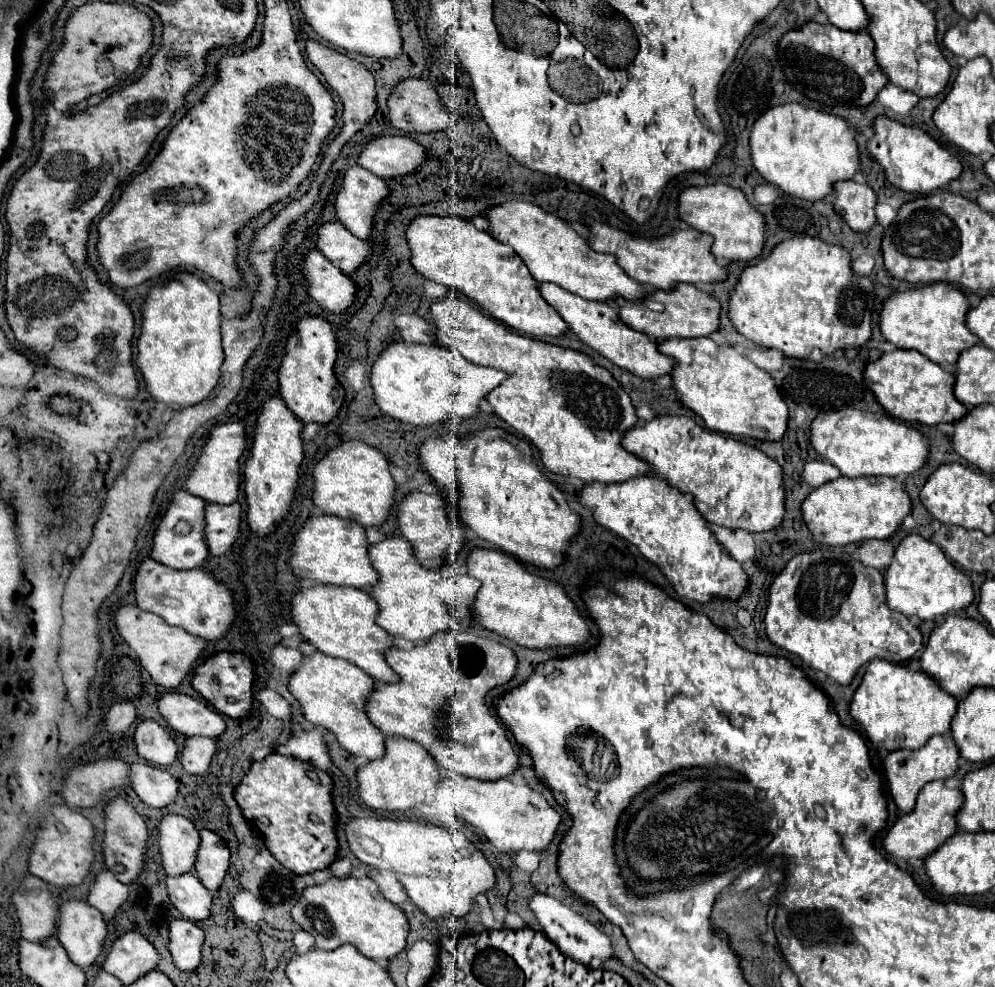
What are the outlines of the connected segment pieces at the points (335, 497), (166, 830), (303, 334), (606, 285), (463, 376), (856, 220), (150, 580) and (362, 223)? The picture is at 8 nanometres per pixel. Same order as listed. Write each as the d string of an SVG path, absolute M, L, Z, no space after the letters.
M351 440L331 448L313 468L311 498L325 514L355 520L361 526L379 526L391 512L395 482L389 474L387 458L365 442Z
M167 814L157 826L159 854L167 876L177 876L193 870L197 856L197 828L179 814Z
M305 314L297 318L297 334L291 334L285 344L285 356L277 370L279 392L289 410L303 422L327 424L337 416L343 402L343 388L333 374L333 364L337 358L337 342L331 324L315 314Z
M513 200L501 206L491 206L483 212L483 218L489 222L489 234L497 242L511 246L537 282L553 282L571 294L603 302L613 300L615 296L637 300L645 294L643 288L615 262L615 256L591 250L587 242L575 230L567 228L559 216L543 212L543 208L531 202Z
M391 342L373 364L371 388L377 406L389 416L413 424L431 426L443 418L471 418L477 414L479 402L505 380L505 372L477 366L465 360L457 350L445 346L425 346L409 342Z
M853 180L835 182L833 186L835 212L845 220L845 224L855 232L867 232L875 224L875 204L877 196L867 184L857 184Z
M151 558L143 560L135 574L135 602L141 610L161 616L169 626L183 628L193 636L207 640L217 640L225 636L227 628L235 618L233 596L229 590L217 582L203 568L195 570L173 570L163 564L153 562Z
M351 166L333 198L335 220L349 228L357 238L367 240L373 228L373 214L385 196L387 184L383 178L361 166Z

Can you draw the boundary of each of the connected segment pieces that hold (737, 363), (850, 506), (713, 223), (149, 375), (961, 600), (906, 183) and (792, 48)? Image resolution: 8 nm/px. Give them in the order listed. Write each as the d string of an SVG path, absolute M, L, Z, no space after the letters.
M667 338L659 342L659 352L667 354L675 360L675 368L671 372L673 388L677 390L681 404L693 410L709 430L717 430L731 436L749 436L757 440L781 440L787 430L787 408L781 400L781 394L775 386L775 380L745 356L735 352L727 344L717 344L711 338Z
M861 476L835 478L815 488L801 504L803 520L811 530L815 542L825 546L845 546L869 538L889 538L911 512L911 500L903 482L889 476Z
M711 184L711 186L687 186L681 190L677 200L679 218L701 232L713 236L711 254L719 260L753 260L761 254L765 242L765 222L763 216L747 202L745 194L727 184Z
M175 272L163 286L151 286L141 306L141 334L137 340L137 366L149 394L169 406L193 406L217 386L221 350L219 296L199 276Z
M909 534L899 542L893 552L891 564L883 570L885 576L885 598L887 606L921 620L935 620L947 612L959 612L973 602L971 580L959 572L933 542L923 536Z
M877 116L873 120L873 130L875 130L873 138L867 140L867 152L871 158L879 162L887 180L895 188L911 194L929 194L945 186L949 180L959 178L961 174L959 160L951 156L945 148L941 148L927 132L893 122L885 116Z
M805 22L803 26L781 36L777 44L777 56L787 84L809 100L825 108L845 104L867 106L887 84L887 76L883 76L875 64L873 48L875 44L867 32L851 32L839 30L833 24Z

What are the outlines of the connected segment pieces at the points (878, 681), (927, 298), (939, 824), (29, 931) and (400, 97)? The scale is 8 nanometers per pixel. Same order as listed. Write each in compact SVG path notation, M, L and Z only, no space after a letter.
M881 658L869 662L867 672L853 694L849 714L861 724L865 736L875 748L885 750L917 750L931 736L945 734L949 730L957 700L937 688L937 684L925 672L913 672L907 666L899 666Z
M923 284L889 296L879 312L879 330L887 342L897 348L911 348L927 356L941 368L953 368L957 356L977 344L977 338L965 328L967 298L961 290L949 284Z
M933 780L925 784L917 796L917 804L909 814L903 814L895 820L895 824L887 830L883 838L883 850L893 858L925 858L929 852L937 850L949 836L957 832L955 814L963 802L963 796L959 790L945 788L943 780Z
M29 874L19 890L13 892L11 900L21 922L21 936L25 940L37 942L55 932L57 902L49 892L47 882Z
M405 78L395 84L393 92L389 94L387 106L391 126L403 132L437 132L449 128L453 122L453 114L439 102L435 88L423 78Z

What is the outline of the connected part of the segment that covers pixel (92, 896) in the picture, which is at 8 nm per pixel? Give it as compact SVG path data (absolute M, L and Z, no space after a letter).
M103 870L95 876L95 882L87 894L87 902L97 908L105 916L105 920L111 920L117 908L125 902L127 892L129 890L123 882L119 882L111 872Z

